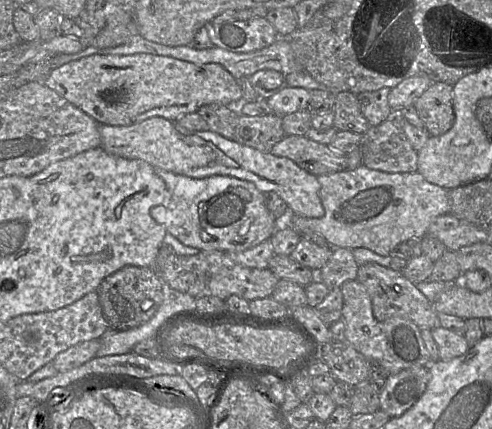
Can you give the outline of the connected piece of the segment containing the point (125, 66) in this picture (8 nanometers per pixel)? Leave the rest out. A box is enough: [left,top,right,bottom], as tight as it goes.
[42,53,243,126]

